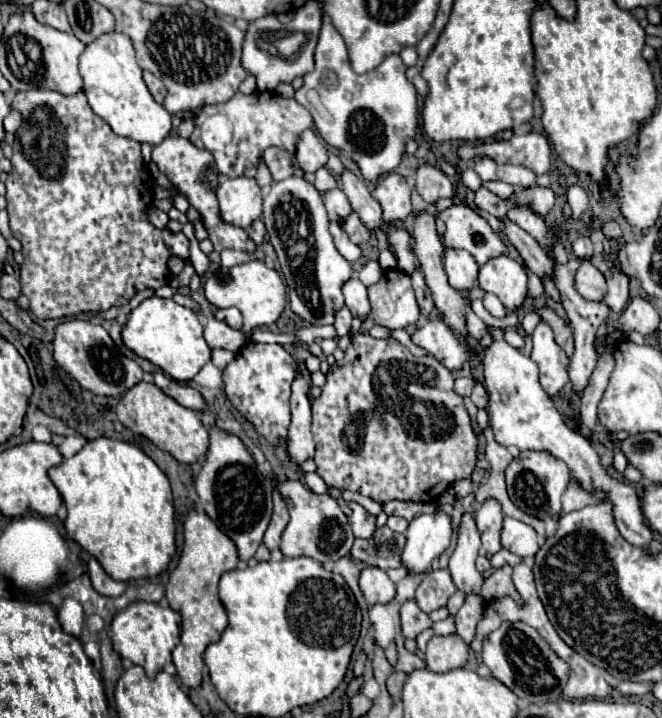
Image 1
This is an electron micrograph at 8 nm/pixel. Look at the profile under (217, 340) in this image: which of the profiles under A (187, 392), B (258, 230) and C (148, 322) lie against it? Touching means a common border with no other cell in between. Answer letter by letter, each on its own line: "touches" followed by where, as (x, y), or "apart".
A: apart
B: apart
C: touches (204, 337)

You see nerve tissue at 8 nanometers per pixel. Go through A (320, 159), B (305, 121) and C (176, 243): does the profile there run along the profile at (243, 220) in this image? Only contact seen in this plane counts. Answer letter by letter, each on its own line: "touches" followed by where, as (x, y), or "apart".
A: apart
B: touches (230, 178)
C: apart

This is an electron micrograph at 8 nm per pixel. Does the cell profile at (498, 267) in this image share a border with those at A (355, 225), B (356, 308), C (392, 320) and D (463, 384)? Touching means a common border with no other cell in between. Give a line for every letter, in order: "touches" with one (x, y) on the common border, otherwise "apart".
A: apart
B: apart
C: apart
D: apart

